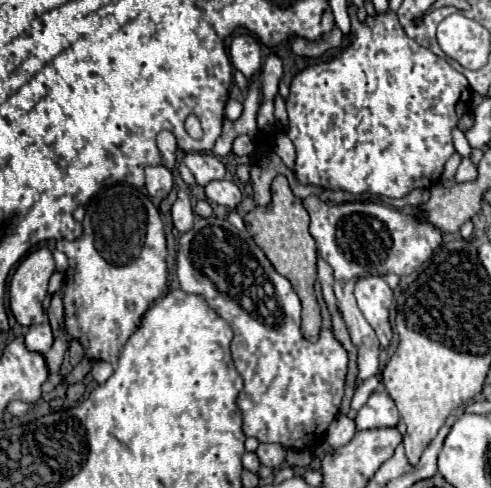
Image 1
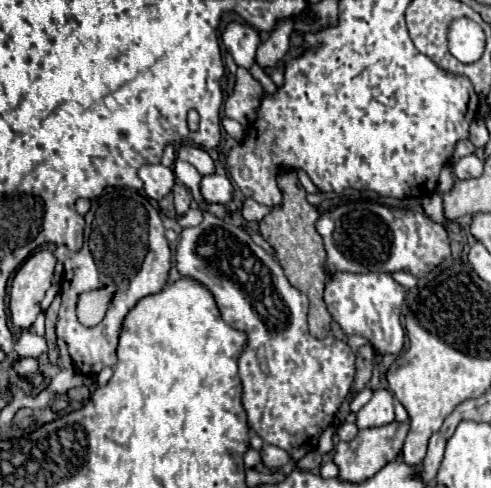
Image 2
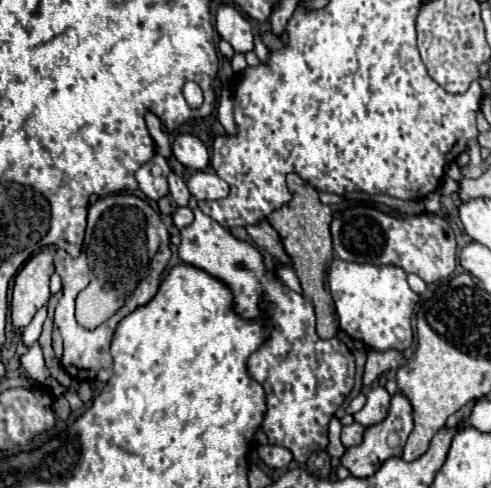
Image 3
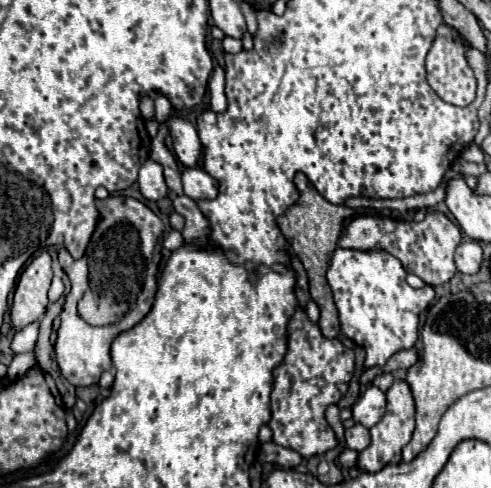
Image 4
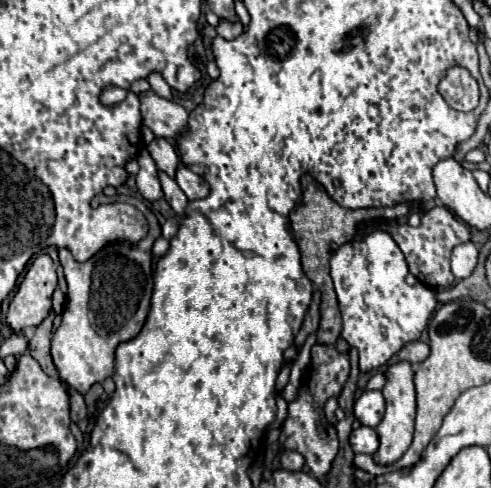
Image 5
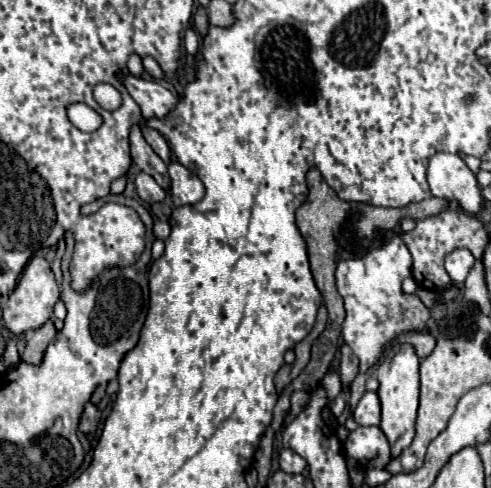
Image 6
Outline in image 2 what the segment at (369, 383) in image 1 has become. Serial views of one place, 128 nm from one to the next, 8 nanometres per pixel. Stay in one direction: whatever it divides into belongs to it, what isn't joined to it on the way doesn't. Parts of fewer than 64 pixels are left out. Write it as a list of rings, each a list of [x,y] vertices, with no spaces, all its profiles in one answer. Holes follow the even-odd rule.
[[[365,388],[361,392],[356,394],[356,398],[354,398],[352,402],[350,402],[351,412],[357,413],[360,408],[362,408],[362,406],[364,406],[364,404],[366,404],[366,402],[368,402],[368,400],[372,398],[372,395],[373,392],[368,388]]]

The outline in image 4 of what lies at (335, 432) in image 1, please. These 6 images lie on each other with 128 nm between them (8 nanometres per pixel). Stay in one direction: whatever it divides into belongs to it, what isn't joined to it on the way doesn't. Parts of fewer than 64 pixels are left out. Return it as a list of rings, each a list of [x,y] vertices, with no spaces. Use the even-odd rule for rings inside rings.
[[[356,424],[352,428],[346,430],[346,446],[350,450],[356,450],[356,452],[362,452],[364,448],[370,446],[370,430],[362,424]]]

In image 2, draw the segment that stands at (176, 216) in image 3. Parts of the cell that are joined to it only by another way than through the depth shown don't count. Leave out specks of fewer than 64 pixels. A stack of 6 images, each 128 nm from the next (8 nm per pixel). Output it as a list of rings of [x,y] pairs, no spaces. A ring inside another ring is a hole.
[[[190,208],[186,214],[182,214],[178,218],[178,224],[182,228],[188,228],[188,226],[198,226],[200,220],[202,220],[202,210],[200,208]]]

